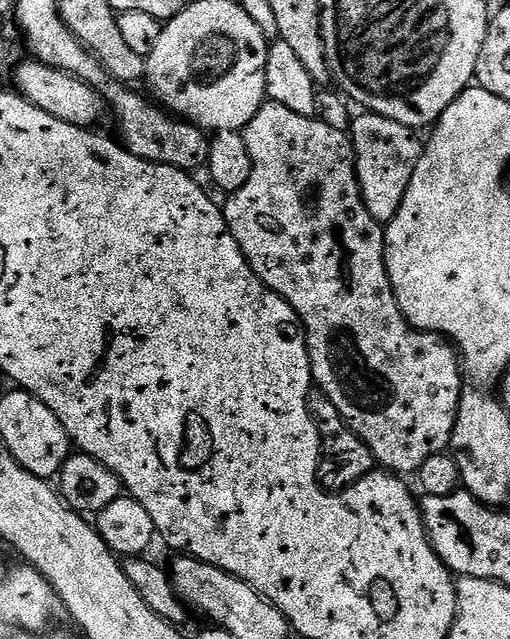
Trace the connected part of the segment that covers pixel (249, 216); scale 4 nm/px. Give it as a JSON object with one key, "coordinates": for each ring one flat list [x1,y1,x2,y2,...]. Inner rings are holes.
{"coordinates":[[270,101,262,104,259,112,255,112,253,119,245,125,243,133,247,152,251,152,253,167,251,180,247,180,243,188,228,195,229,203,224,203,223,206,225,223,229,226,231,236,235,236,239,248,244,252,250,268,257,273,259,280,283,300,287,300,287,304,291,304,291,308,299,316,301,325,305,327,305,343,309,345,309,363,313,369,316,389,323,391,331,400,331,404,339,408,339,412,345,417,345,423,357,433,363,444,367,444,367,448,371,448,373,461,380,469,398,476,416,475,417,470,423,468,427,456,444,454,450,449,457,409,461,403,463,366,459,361,458,351,442,335,410,326,409,321,405,319,405,313,399,308,385,267,385,231,382,223,374,220,371,212,367,212,361,199,357,170,353,166,352,137,343,132,335,132,335,128,323,124,316,116,312,118,299,116,299,112,291,112,291,108,283,108,283,104]]}

